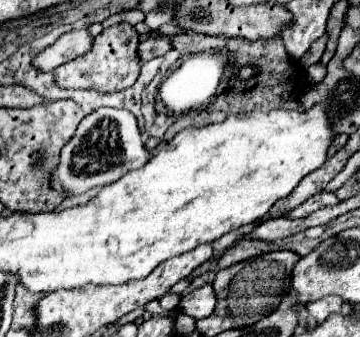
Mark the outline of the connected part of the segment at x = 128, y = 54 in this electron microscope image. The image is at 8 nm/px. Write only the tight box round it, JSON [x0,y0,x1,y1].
[55,24,141,92]

